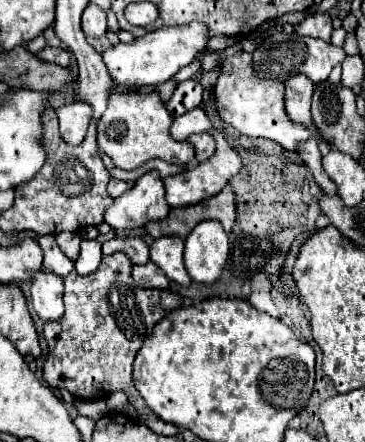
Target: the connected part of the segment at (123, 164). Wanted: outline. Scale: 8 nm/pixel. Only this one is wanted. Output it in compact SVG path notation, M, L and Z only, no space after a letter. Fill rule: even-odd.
M155 90L141 94L113 94L107 100L107 110L97 122L97 142L99 148L121 170L135 170L151 158L161 158L169 164L185 168L195 160L195 150L189 142L177 142L171 138L171 124L173 118L165 110L165 104L159 100Z

